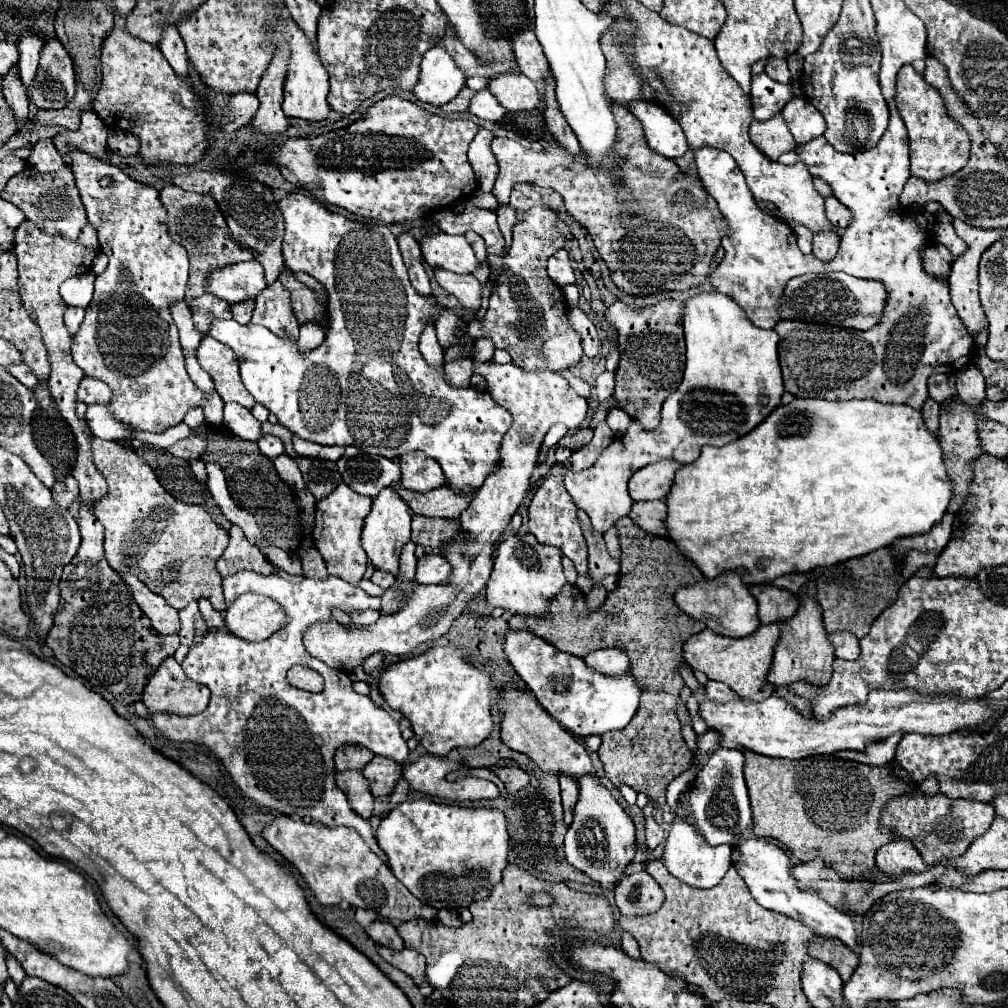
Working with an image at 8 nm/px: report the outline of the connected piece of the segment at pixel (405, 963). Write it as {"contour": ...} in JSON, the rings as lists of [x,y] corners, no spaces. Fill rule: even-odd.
{"contour":[[[378,946],[378,952],[380,952],[380,956],[382,956],[386,962],[390,962],[394,968],[406,972],[406,974],[418,984],[422,996],[430,996],[430,994],[432,994],[434,988],[426,982],[426,974],[424,974],[426,960],[424,960],[422,954],[418,954],[418,952],[414,952],[414,950],[406,950],[406,948],[404,948],[402,952],[394,952],[394,950],[382,948],[382,946]]]}

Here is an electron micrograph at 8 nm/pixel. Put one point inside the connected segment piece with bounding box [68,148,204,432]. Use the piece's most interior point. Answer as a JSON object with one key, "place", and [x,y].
{"place":[128,335]}

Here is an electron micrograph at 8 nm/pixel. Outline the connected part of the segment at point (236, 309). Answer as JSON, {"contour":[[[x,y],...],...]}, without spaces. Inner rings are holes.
{"contour":[[[250,300],[250,304],[234,304],[232,306],[232,318],[240,324],[248,324],[254,312],[254,302]]]}

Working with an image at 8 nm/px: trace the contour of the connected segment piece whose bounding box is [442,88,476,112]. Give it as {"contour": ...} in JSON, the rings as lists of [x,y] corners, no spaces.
{"contour":[[[464,88],[454,100],[450,100],[448,104],[444,104],[442,108],[446,110],[446,112],[466,112],[468,110],[468,106],[470,106],[470,100],[472,100],[472,96],[474,96],[476,92],[474,90],[470,90],[470,88]]]}

